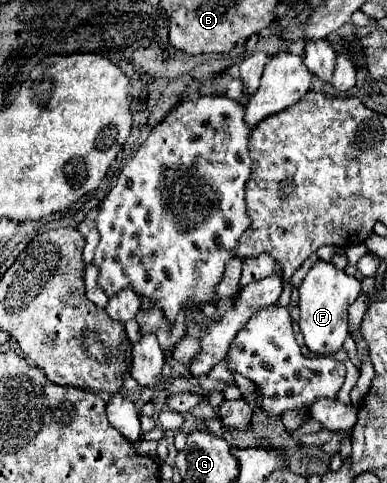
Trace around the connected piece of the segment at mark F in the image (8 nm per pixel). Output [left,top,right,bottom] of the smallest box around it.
[299,261,361,357]

